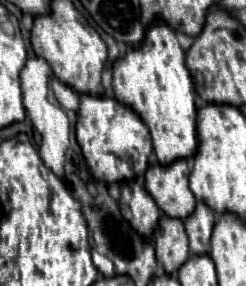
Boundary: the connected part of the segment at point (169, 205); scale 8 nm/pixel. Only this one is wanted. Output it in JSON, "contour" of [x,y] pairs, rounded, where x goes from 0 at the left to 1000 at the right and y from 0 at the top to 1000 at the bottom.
{"contour":[[[720,559],[687,580],[606,580],[589,601],[589,664],[622,685],[671,755],[752,769],[801,720],[801,699],[768,664],[760,559]]]}

